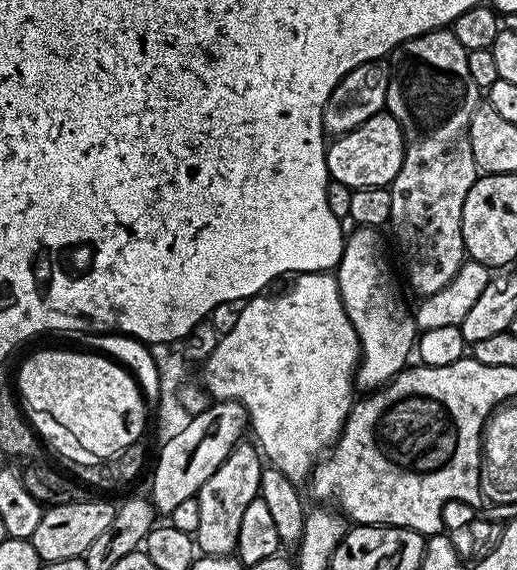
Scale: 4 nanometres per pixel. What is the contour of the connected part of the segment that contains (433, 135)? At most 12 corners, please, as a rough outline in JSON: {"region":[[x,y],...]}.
{"region":[[449,27],[391,54],[391,230],[421,299],[467,260],[483,97]]}

